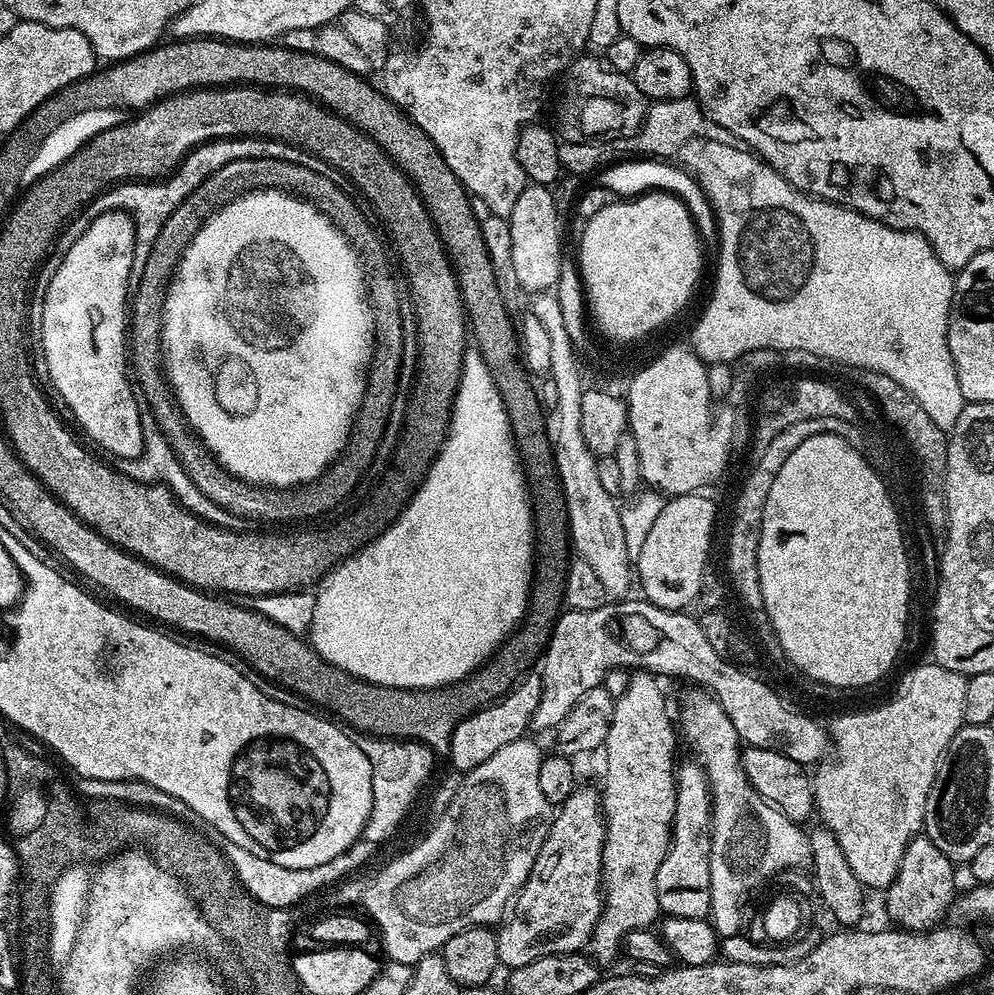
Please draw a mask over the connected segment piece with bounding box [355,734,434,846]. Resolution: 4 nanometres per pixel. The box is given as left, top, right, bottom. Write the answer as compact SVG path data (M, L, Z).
M360 734L355 737L355 741L356 745L362 750L362 754L366 754L366 758L370 762L370 770L372 771L372 805L370 806L370 814L366 818L363 839L369 844L380 846L383 845L383 840L390 839L399 830L400 823L404 820L404 815L411 810L412 803L416 800L416 795L423 790L424 783L427 782L428 775L432 772L434 753L431 748L427 748L425 744L415 740L394 740Z

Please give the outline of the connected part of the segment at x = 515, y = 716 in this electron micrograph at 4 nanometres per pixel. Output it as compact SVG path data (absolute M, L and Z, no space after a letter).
M529 674L501 700L480 709L473 716L468 716L460 723L458 730L454 730L446 753L447 759L452 759L452 764L456 767L453 769L460 774L473 772L478 766L482 766L482 762L486 762L486 758L490 758L490 754L498 754L502 746L521 739L527 733L524 731L529 731L532 715L534 710L538 710L539 701L540 677Z

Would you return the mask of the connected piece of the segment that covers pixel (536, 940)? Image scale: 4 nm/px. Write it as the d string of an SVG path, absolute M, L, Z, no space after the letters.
M577 787L575 792L570 794L570 798L566 798L564 804L559 805L558 811L553 815L552 825L548 831L546 842L542 846L542 850L538 854L538 858L534 862L534 866L530 870L530 874L526 878L526 882L521 886L520 891L510 908L510 915L499 925L498 931L495 933L497 940L497 958L499 963L505 969L511 970L518 966L526 966L530 962L534 962L543 956L567 956L569 952L579 952L591 941L592 931L598 922L600 912L604 908L604 893L602 891L602 850L604 849L604 814L602 811L602 796L599 791L596 792L592 788Z

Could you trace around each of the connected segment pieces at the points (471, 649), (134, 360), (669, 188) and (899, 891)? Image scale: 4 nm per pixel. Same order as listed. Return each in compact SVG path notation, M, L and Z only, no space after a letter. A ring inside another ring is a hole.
M470 346L464 352L464 365L462 366L462 374L460 375L460 385L456 391L456 401L452 404L452 423L448 425L448 439L444 442L444 447L440 453L436 455L432 462L431 468L424 481L421 482L416 493L412 495L408 505L404 507L397 520L385 528L379 536L370 544L364 545L355 556L348 557L343 564L337 564L331 572L328 573L326 579L319 585L320 592L315 593L316 605L314 606L313 622L310 629L310 643L316 649L316 653L322 658L326 658L326 662L330 662L334 666L338 666L342 670L346 670L350 674L354 674L358 678L368 680L372 684L381 684L382 686L390 686L391 688L441 688L444 684L452 684L462 677L470 675L476 671L481 664L485 663L499 649L500 645L508 639L513 628L524 619L524 611L528 608L528 594L532 587L532 562L534 559L534 529L532 526L532 505L528 502L528 489L524 487L524 474L520 470L520 460L516 456L516 447L512 441L512 431L510 430L510 422L506 418L506 406L502 406L502 398L498 394L498 386L494 386L494 378L490 378L490 370L486 370L486 362L482 362L480 357L480 349Z
M238 158L238 162L226 162L222 170L210 174L166 222L162 222L162 230L158 230L158 238L154 238L154 246L150 246L150 254L146 254L146 266L142 266L142 278L135 281L134 291L130 296L130 327L126 332L126 348L130 353L130 376L138 389L139 399L143 407L154 414L154 422L166 438L170 450L182 462L182 470L190 474L194 486L206 494L210 501L222 506L230 514L245 518L248 522L253 520L294 520L302 522L304 512L320 512L320 508L328 508L328 504L336 504L352 484L356 484L356 476L364 472L364 464L368 464L368 456L372 456L372 448L376 448L376 440L380 440L380 428L384 428L384 418L370 415L368 409L362 410L360 421L357 423L356 436L353 437L352 449L348 456L336 465L332 472L320 480L313 488L302 492L256 492L256 488L244 488L244 484L236 484L236 480L228 480L208 456L204 456L204 448L192 440L192 432L184 428L184 420L180 420L180 412L176 404L172 404L172 396L168 396L168 388L164 388L164 380L160 380L160 300L164 300L164 284L168 284L168 272L172 272L172 264L176 264L176 256L180 256L180 248L184 248L184 240L196 232L196 224L212 212L212 208L220 208L224 200L231 199L237 192L247 191L251 187L279 187L292 188L292 192L304 192L324 208L325 212L335 217L337 224L350 226L360 224L358 220L359 206L355 202L349 203L340 195L340 188L324 180L324 174L316 176L318 170L310 170L307 166L298 166L297 163L264 160L255 161L250 158Z
M632 158L636 160L615 161L607 165L598 176L599 185L610 190L620 198L634 198L638 195L645 195L651 191L664 191L669 195L679 197L687 206L688 212L695 222L696 231L700 233L701 239L712 243L717 239L718 229L716 218L713 214L712 206L708 196L700 188L694 176L681 167L674 167L662 163L662 160L653 160L650 158Z
M915 836L910 846L906 846L906 854L902 858L902 866L898 866L894 882L886 890L885 896L888 897L884 904L888 907L889 918L896 923L893 925L910 932L927 932L937 927L943 921L940 919L950 912L957 895L956 876L952 868L953 861L948 860L928 836Z

